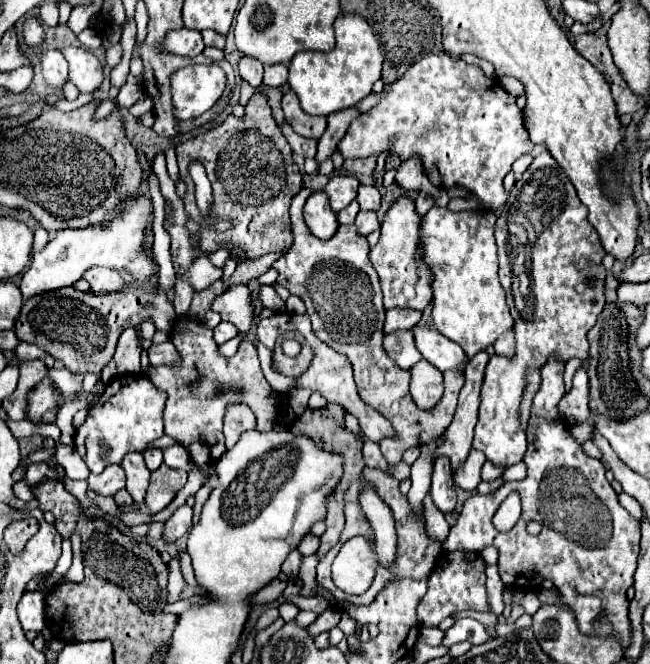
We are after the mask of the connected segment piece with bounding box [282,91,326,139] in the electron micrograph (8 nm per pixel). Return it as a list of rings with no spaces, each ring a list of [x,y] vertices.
[[[288,91],[282,99],[282,107],[286,113],[286,121],[292,125],[292,129],[302,135],[302,137],[312,137],[312,139],[320,139],[320,135],[326,129],[326,119],[324,117],[312,117],[312,115],[304,115],[304,111],[300,111],[298,99],[294,91]]]

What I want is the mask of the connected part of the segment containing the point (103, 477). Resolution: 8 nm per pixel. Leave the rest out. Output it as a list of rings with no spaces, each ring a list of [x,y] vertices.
[[[120,465],[106,467],[100,475],[88,477],[88,487],[100,495],[116,495],[126,485],[126,473]]]

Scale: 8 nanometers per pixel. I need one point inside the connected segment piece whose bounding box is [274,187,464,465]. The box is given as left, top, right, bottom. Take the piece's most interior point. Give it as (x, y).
(335, 278)

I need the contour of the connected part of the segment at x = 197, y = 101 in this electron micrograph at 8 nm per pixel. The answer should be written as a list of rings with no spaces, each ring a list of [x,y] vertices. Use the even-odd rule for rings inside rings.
[[[190,65],[170,75],[174,91],[174,119],[196,119],[222,97],[226,87],[226,73],[216,65]]]

